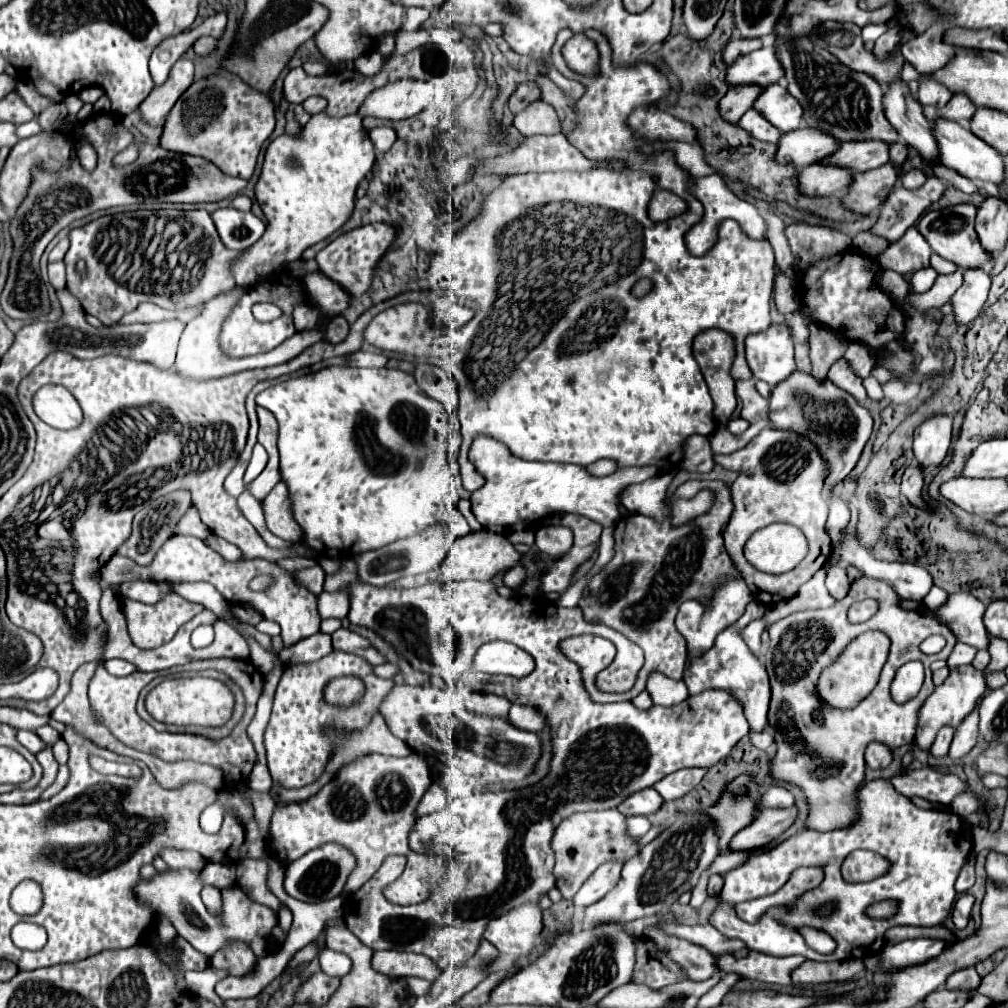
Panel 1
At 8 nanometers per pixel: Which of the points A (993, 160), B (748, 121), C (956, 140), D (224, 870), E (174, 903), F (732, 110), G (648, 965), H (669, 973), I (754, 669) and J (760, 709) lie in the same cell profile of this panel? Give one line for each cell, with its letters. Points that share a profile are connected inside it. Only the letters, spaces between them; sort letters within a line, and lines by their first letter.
A C
B
D
E
F
G H
I J

